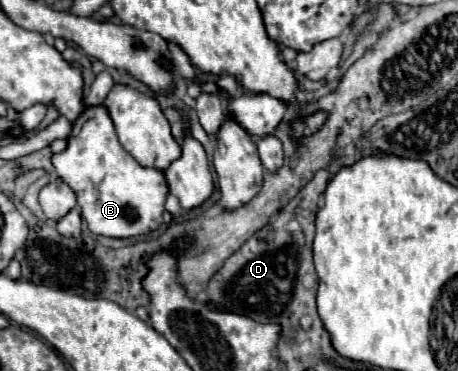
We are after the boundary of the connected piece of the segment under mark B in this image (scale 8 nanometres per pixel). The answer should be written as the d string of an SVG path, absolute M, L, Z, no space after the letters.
M104 104L86 106L68 136L64 152L52 156L56 174L76 192L88 230L108 238L132 238L154 232L162 224L168 184L164 174L142 168L122 146Z

